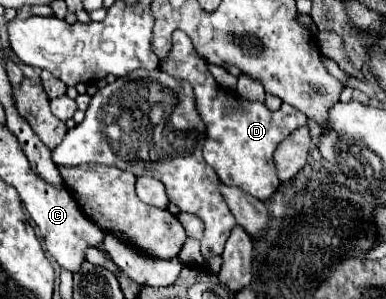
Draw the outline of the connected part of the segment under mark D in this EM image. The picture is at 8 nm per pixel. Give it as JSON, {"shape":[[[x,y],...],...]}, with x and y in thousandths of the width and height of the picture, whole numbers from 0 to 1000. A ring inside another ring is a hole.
{"shape":[[[469,100],[448,107],[448,154],[438,167],[438,187],[417,201],[412,227],[422,241],[438,241],[438,254],[459,268],[490,274],[500,294],[510,375],[521,375],[531,401],[531,542],[557,562],[557,582],[578,615],[614,622],[671,669],[692,669],[723,629],[707,508],[718,482],[764,428],[795,415],[795,395],[785,375],[769,375],[749,348],[733,348],[723,368],[707,375],[681,341],[624,334],[604,301],[583,308],[583,294],[557,274],[536,221],[541,207],[500,161],[490,120],[479,120],[479,107]]]}

